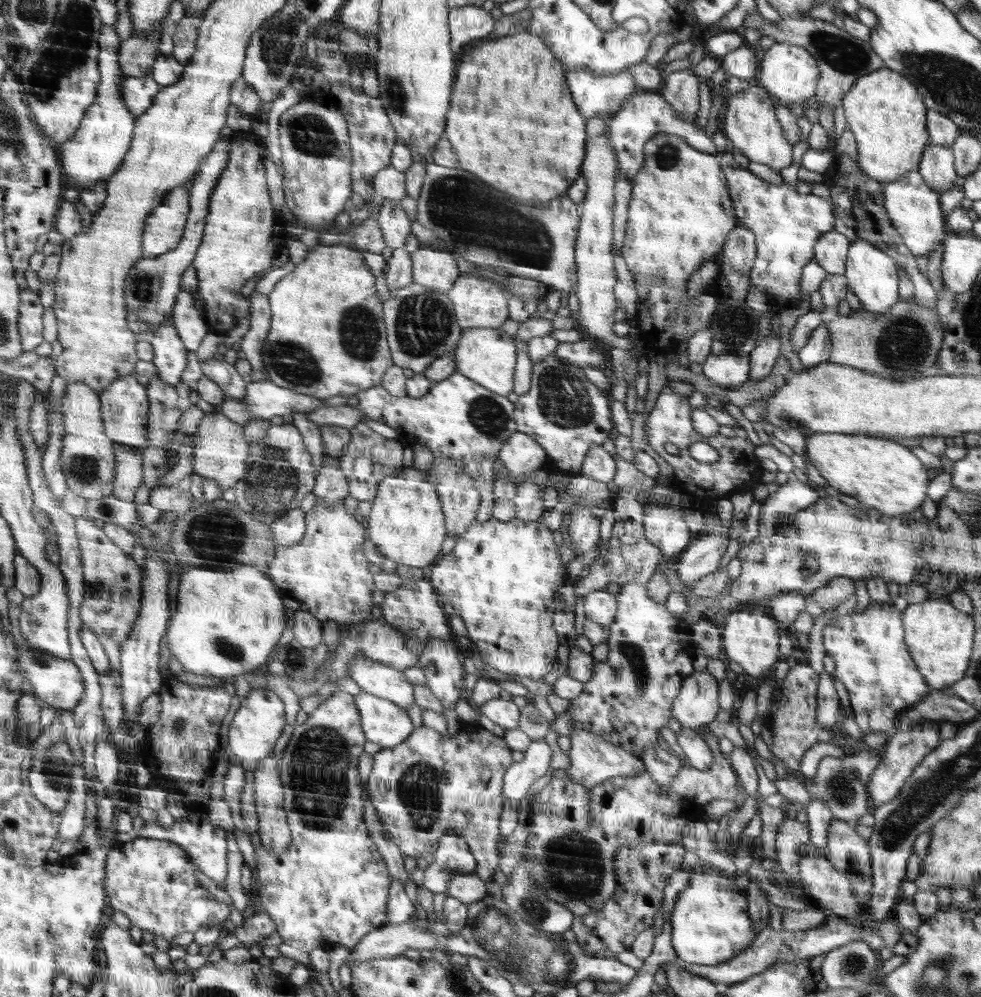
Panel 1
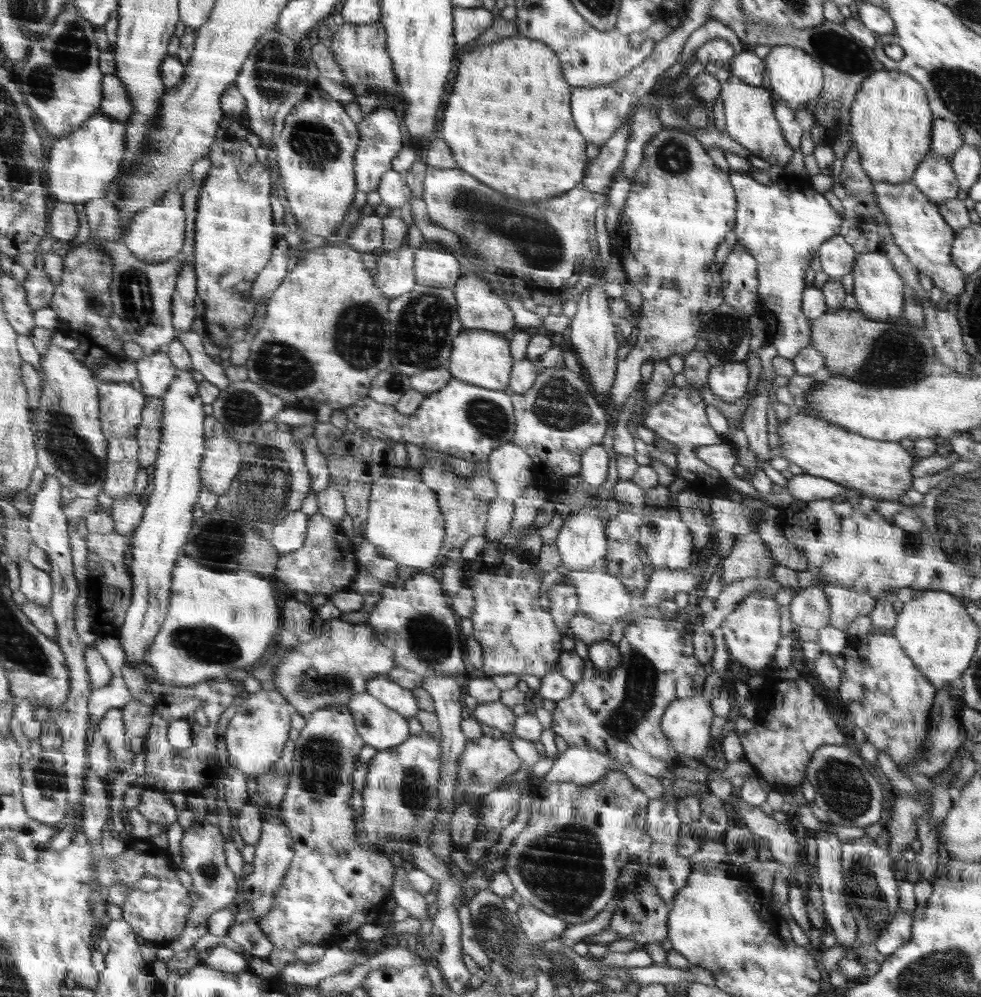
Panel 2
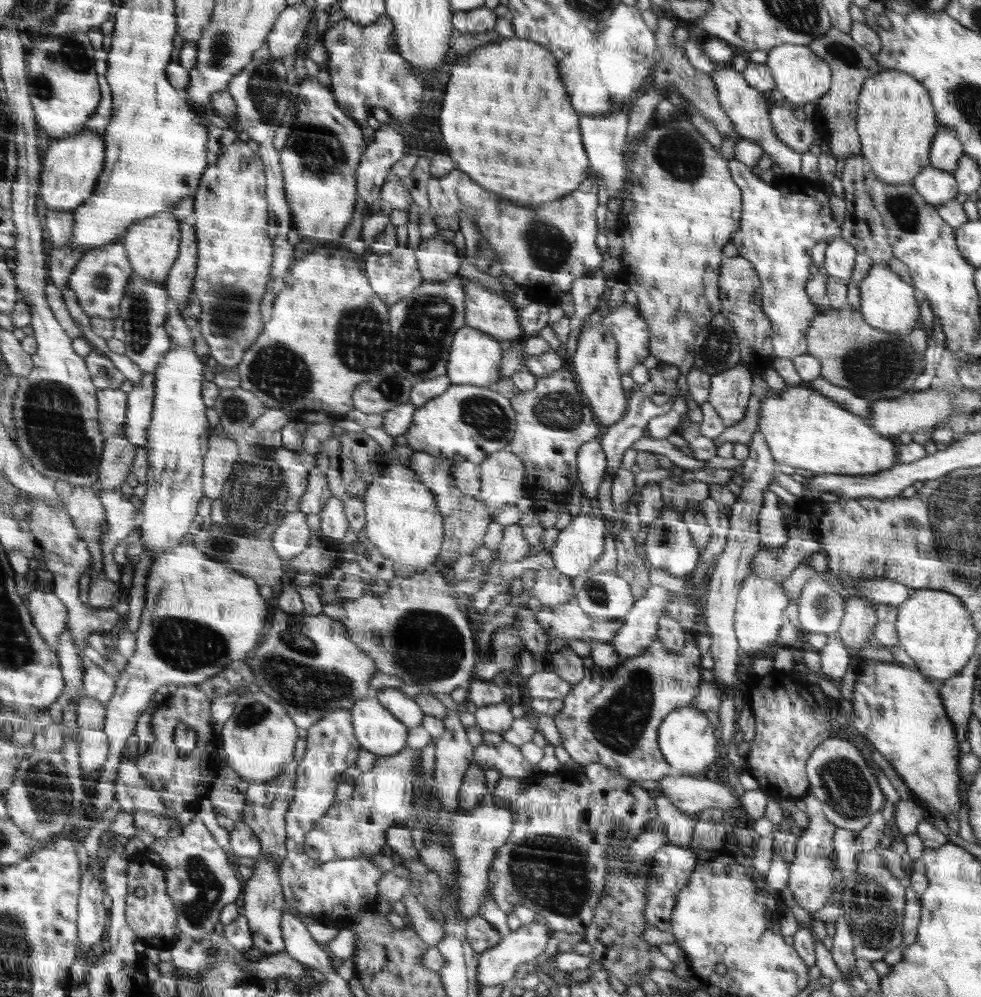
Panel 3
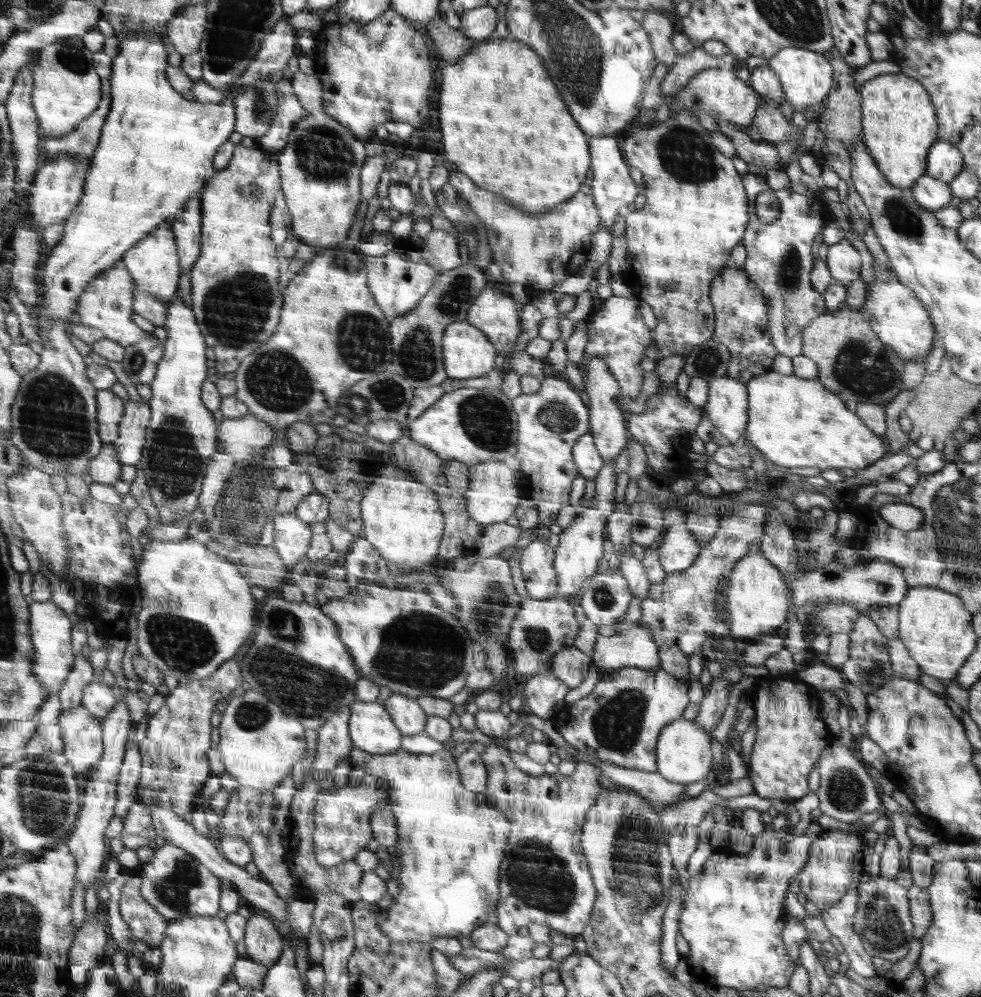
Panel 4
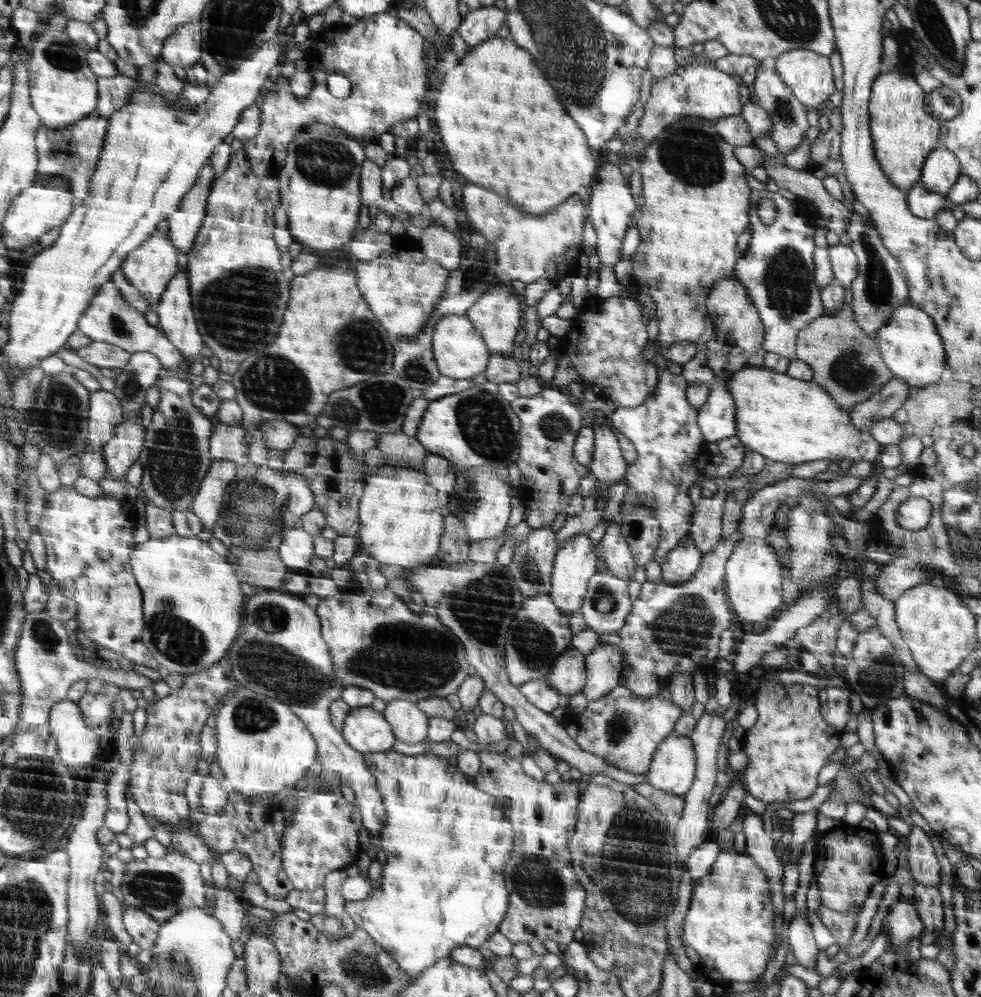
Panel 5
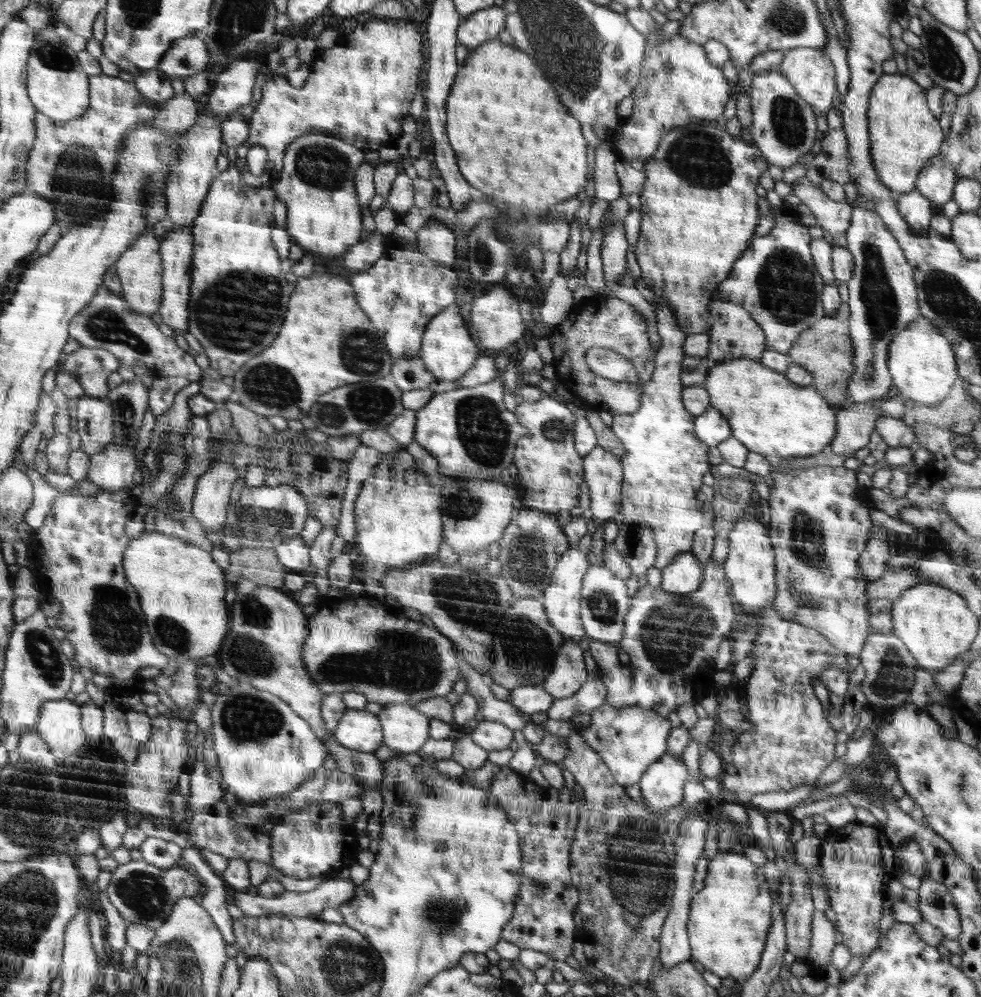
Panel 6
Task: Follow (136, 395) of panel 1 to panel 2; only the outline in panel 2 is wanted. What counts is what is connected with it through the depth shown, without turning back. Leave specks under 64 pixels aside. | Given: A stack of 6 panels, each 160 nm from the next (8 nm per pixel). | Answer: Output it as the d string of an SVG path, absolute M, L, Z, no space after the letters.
M98 382L98 387L99 416L108 440L136 438L140 414L143 414L142 408L146 408L143 392L125 382Z

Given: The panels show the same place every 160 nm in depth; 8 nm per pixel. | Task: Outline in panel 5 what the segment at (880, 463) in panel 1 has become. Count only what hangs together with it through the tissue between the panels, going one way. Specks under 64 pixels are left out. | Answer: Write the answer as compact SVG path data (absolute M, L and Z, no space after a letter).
M748 366L734 373L725 384L735 399L739 428L736 436L748 450L759 452L768 462L802 464L849 458L872 463L881 455L879 441L869 432L856 429L850 412L841 408L831 393L813 380L800 380L764 366Z

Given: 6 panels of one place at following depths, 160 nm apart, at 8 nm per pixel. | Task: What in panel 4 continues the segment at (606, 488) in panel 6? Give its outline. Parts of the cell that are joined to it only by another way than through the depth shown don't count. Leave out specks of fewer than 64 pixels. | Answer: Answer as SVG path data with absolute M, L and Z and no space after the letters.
M603 358L588 359L581 364L581 368L586 371L583 376L584 386L586 388L586 398L591 404L591 432L594 444L603 458L604 465L611 463L622 452L624 444L628 442L626 438L626 420L624 420L624 412L620 405L620 385L619 381L612 376L607 364Z

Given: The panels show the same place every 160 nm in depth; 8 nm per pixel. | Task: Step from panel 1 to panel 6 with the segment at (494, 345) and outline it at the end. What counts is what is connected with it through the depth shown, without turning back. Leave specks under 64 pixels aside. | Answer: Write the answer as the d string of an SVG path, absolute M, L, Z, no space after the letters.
M456 305L446 307L427 324L423 334L422 349L419 351L423 363L431 370L438 380L458 380L474 367L478 348L472 342L462 316L458 314Z

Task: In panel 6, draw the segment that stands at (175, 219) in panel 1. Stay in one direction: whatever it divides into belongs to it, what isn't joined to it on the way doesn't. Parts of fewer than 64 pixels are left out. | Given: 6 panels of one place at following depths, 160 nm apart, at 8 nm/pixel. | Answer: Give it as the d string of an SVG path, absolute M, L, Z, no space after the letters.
M151 229L136 239L136 242L128 247L127 251L113 264L117 270L117 276L122 288L122 298L126 301L133 313L150 317L161 307L162 300L162 263L160 256L160 238Z

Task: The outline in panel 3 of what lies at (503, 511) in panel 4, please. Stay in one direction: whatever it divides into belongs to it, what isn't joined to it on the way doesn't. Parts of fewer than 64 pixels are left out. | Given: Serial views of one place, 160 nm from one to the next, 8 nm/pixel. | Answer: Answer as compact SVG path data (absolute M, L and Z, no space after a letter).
M510 450L488 455L482 463L481 491L478 502L489 512L497 515L502 507L518 502L525 494L525 466L523 460Z

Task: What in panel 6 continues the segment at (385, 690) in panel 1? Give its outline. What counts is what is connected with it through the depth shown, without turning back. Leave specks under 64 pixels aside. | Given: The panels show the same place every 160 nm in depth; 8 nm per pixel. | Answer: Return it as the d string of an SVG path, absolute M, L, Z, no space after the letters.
M386 705L377 715L383 723L384 744L399 753L420 751L431 738L430 718L412 705Z

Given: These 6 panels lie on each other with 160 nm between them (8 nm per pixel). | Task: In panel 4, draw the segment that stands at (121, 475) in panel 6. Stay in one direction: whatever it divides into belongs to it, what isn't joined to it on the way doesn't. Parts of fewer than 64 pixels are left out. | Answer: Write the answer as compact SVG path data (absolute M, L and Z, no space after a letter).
M130 400L126 405L126 414L119 424L119 438L113 442L116 456L122 464L136 465L141 459L150 417L149 401Z

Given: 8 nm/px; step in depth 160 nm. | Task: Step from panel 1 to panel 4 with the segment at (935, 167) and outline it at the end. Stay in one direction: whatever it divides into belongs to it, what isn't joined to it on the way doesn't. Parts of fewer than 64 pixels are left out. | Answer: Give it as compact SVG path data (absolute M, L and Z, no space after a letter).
M926 175L911 187L911 192L920 208L933 213L949 206L953 197L949 184Z

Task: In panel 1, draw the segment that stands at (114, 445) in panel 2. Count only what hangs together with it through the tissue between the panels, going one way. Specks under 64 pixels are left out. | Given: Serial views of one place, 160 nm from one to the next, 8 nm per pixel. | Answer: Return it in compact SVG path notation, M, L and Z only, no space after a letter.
M115 443L115 482L113 494L126 502L133 502L142 481L142 449Z

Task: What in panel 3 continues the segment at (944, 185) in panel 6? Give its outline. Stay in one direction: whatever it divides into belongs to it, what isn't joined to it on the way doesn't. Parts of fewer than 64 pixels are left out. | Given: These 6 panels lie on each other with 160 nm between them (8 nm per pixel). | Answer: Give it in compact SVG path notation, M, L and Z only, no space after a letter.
M940 126L930 146L930 165L938 170L953 173L958 168L958 162L963 155L965 155L963 146L960 140L957 140L955 131Z

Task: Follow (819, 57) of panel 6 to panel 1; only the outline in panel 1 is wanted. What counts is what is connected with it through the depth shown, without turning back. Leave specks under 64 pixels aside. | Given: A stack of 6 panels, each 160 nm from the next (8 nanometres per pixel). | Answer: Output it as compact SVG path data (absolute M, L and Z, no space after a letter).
M774 43L765 50L758 78L772 96L791 106L794 102L804 102L806 98L814 97L814 90L818 90L818 65L807 49L788 43Z

